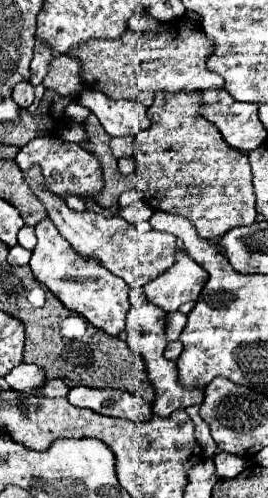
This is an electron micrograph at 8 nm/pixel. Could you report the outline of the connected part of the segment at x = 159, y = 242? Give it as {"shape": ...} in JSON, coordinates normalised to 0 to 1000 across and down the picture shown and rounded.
{"shape":[[[123,335],[86,351],[108,363],[131,392],[146,392],[146,400],[160,404],[183,440],[205,448],[220,468],[265,488],[265,496],[317,520],[362,520],[422,552],[466,560],[481,576],[541,576],[556,564],[608,552],[653,528],[653,508],[668,504],[668,492],[646,472],[578,460],[556,468],[526,468],[489,448],[444,440],[437,432],[392,436],[347,424],[287,428],[257,420],[235,400],[205,400],[205,392],[190,392],[183,384],[160,384],[160,359],[146,359],[146,335]]]}

